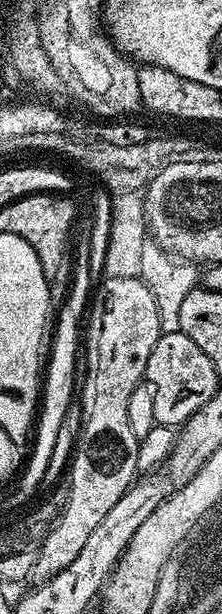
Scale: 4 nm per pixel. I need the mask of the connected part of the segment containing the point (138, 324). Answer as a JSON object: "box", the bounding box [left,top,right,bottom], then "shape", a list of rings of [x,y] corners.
{"box":[32,277,163,581],"shape":[[[118,277],[103,278],[103,283],[97,284],[88,307],[90,328],[84,331],[84,346],[86,349],[86,378],[80,383],[80,402],[82,405],[82,430],[78,434],[78,446],[70,460],[68,468],[68,483],[66,503],[55,520],[46,538],[37,550],[36,565],[32,572],[38,581],[51,579],[60,569],[66,569],[76,561],[80,549],[88,542],[86,535],[92,537],[92,529],[104,521],[108,509],[124,497],[139,474],[138,444],[140,440],[132,433],[132,425],[128,425],[128,397],[132,397],[132,389],[143,382],[146,377],[148,357],[152,357],[152,349],[156,349],[156,341],[163,335],[160,329],[160,313],[156,309],[156,297],[152,297],[152,289],[141,278]]]}

